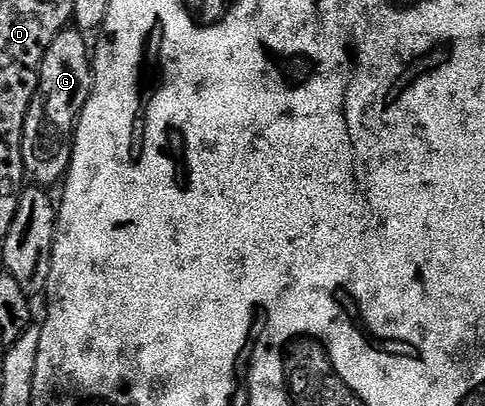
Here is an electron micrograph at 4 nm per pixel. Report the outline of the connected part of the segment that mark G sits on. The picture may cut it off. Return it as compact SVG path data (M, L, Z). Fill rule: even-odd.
M63 28L47 48L38 70L38 92L26 113L22 155L26 178L43 188L65 179L74 151L74 128L94 86L92 46L86 43L86 38L87 35L77 28Z

